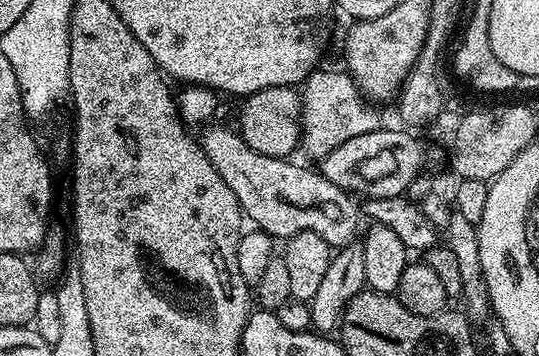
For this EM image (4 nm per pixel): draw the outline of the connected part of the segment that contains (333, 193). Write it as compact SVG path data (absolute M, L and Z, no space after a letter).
M218 125L201 131L201 148L208 160L212 160L212 168L220 172L224 184L232 188L232 196L236 196L243 215L249 221L251 218L259 231L274 240L289 240L293 234L305 230L316 232L331 248L348 246L355 241L358 206L347 191L336 188L317 169L309 170L306 166L297 166L294 160L264 156L248 148L237 129Z

